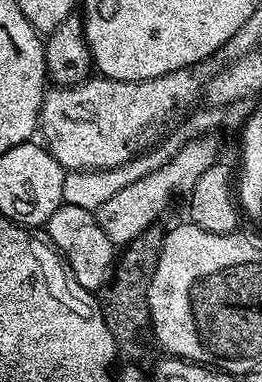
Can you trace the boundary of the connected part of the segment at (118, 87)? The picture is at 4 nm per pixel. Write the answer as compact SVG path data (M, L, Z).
M211 60L199 61L191 69L170 71L161 77L145 81L119 81L92 75L88 80L78 82L77 85L49 88L44 94L44 102L40 108L39 136L44 136L43 144L52 152L54 159L58 159L58 163L65 171L117 169L119 165L133 160L149 143L155 142L158 137L156 132L175 113L183 114L197 104L196 100L201 100L205 92L205 82L214 74L212 64Z

